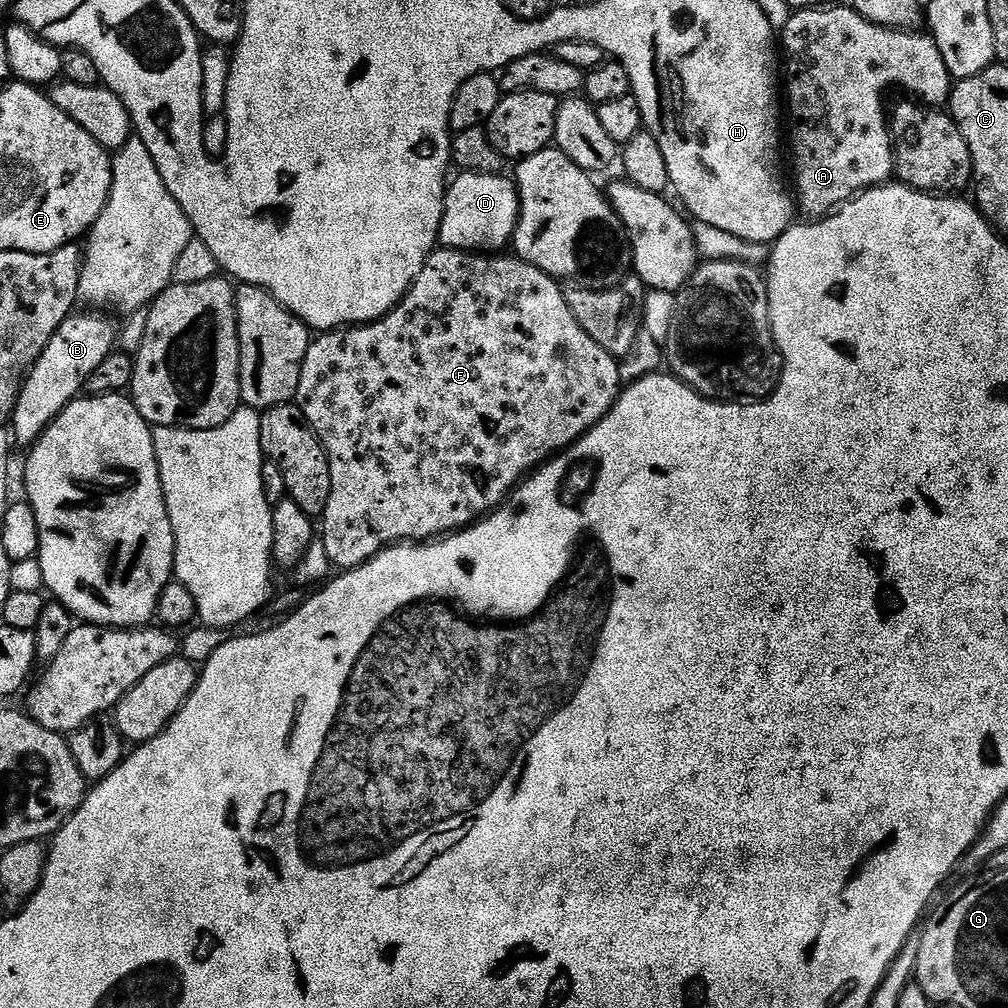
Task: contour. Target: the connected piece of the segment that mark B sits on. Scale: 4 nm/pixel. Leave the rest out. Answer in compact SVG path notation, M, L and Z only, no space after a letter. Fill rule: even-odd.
M73 314L64 319L62 326L50 338L46 350L36 360L24 378L24 385L16 399L10 421L10 436L13 441L27 450L35 444L36 439L52 425L53 420L66 410L69 402L77 399L84 392L84 383L98 365L117 347L118 332L104 320L95 320L92 316Z

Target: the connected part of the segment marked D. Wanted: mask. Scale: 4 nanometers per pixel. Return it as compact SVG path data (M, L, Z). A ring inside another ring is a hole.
M461 171L459 175L447 185L444 193L439 243L469 254L496 254L507 249L520 217L520 194L515 183L504 174L491 176Z

